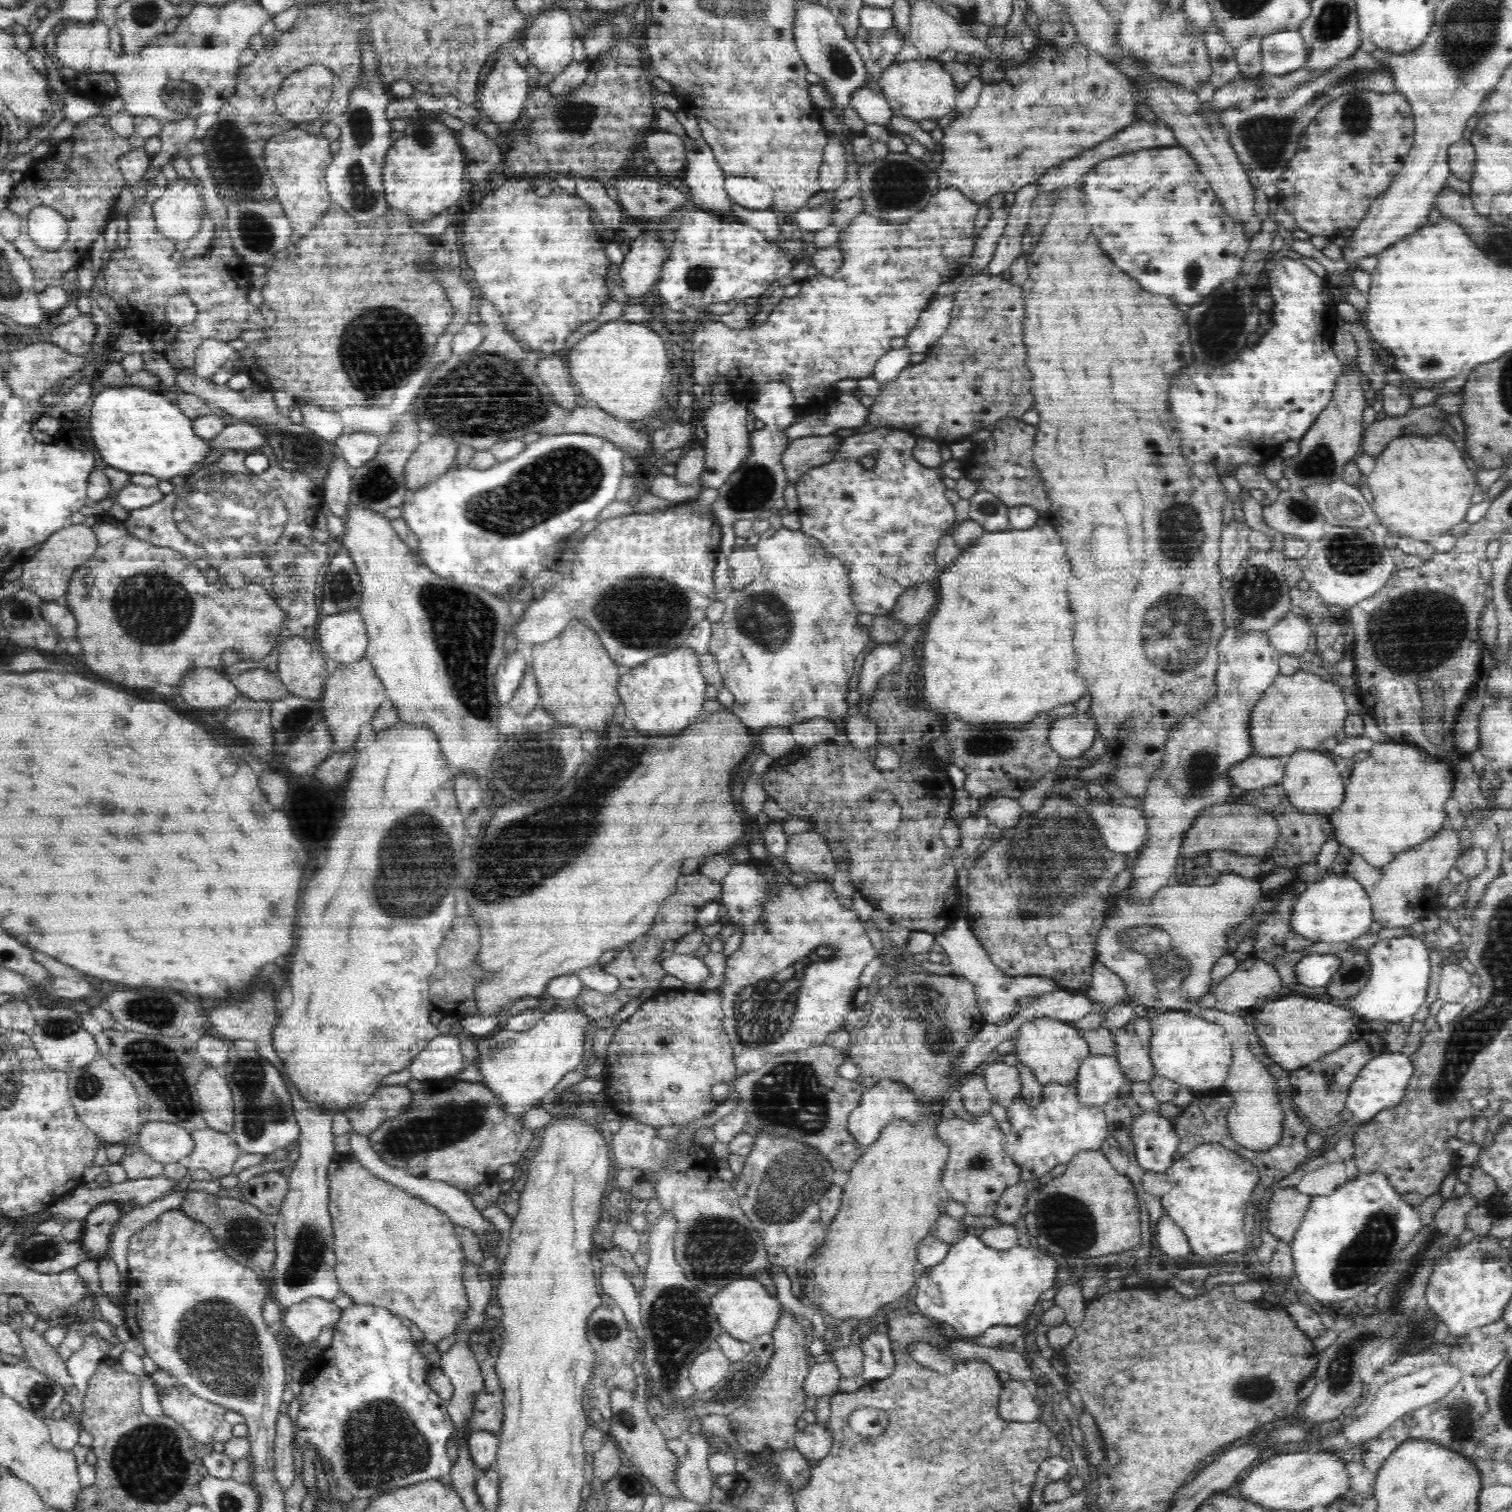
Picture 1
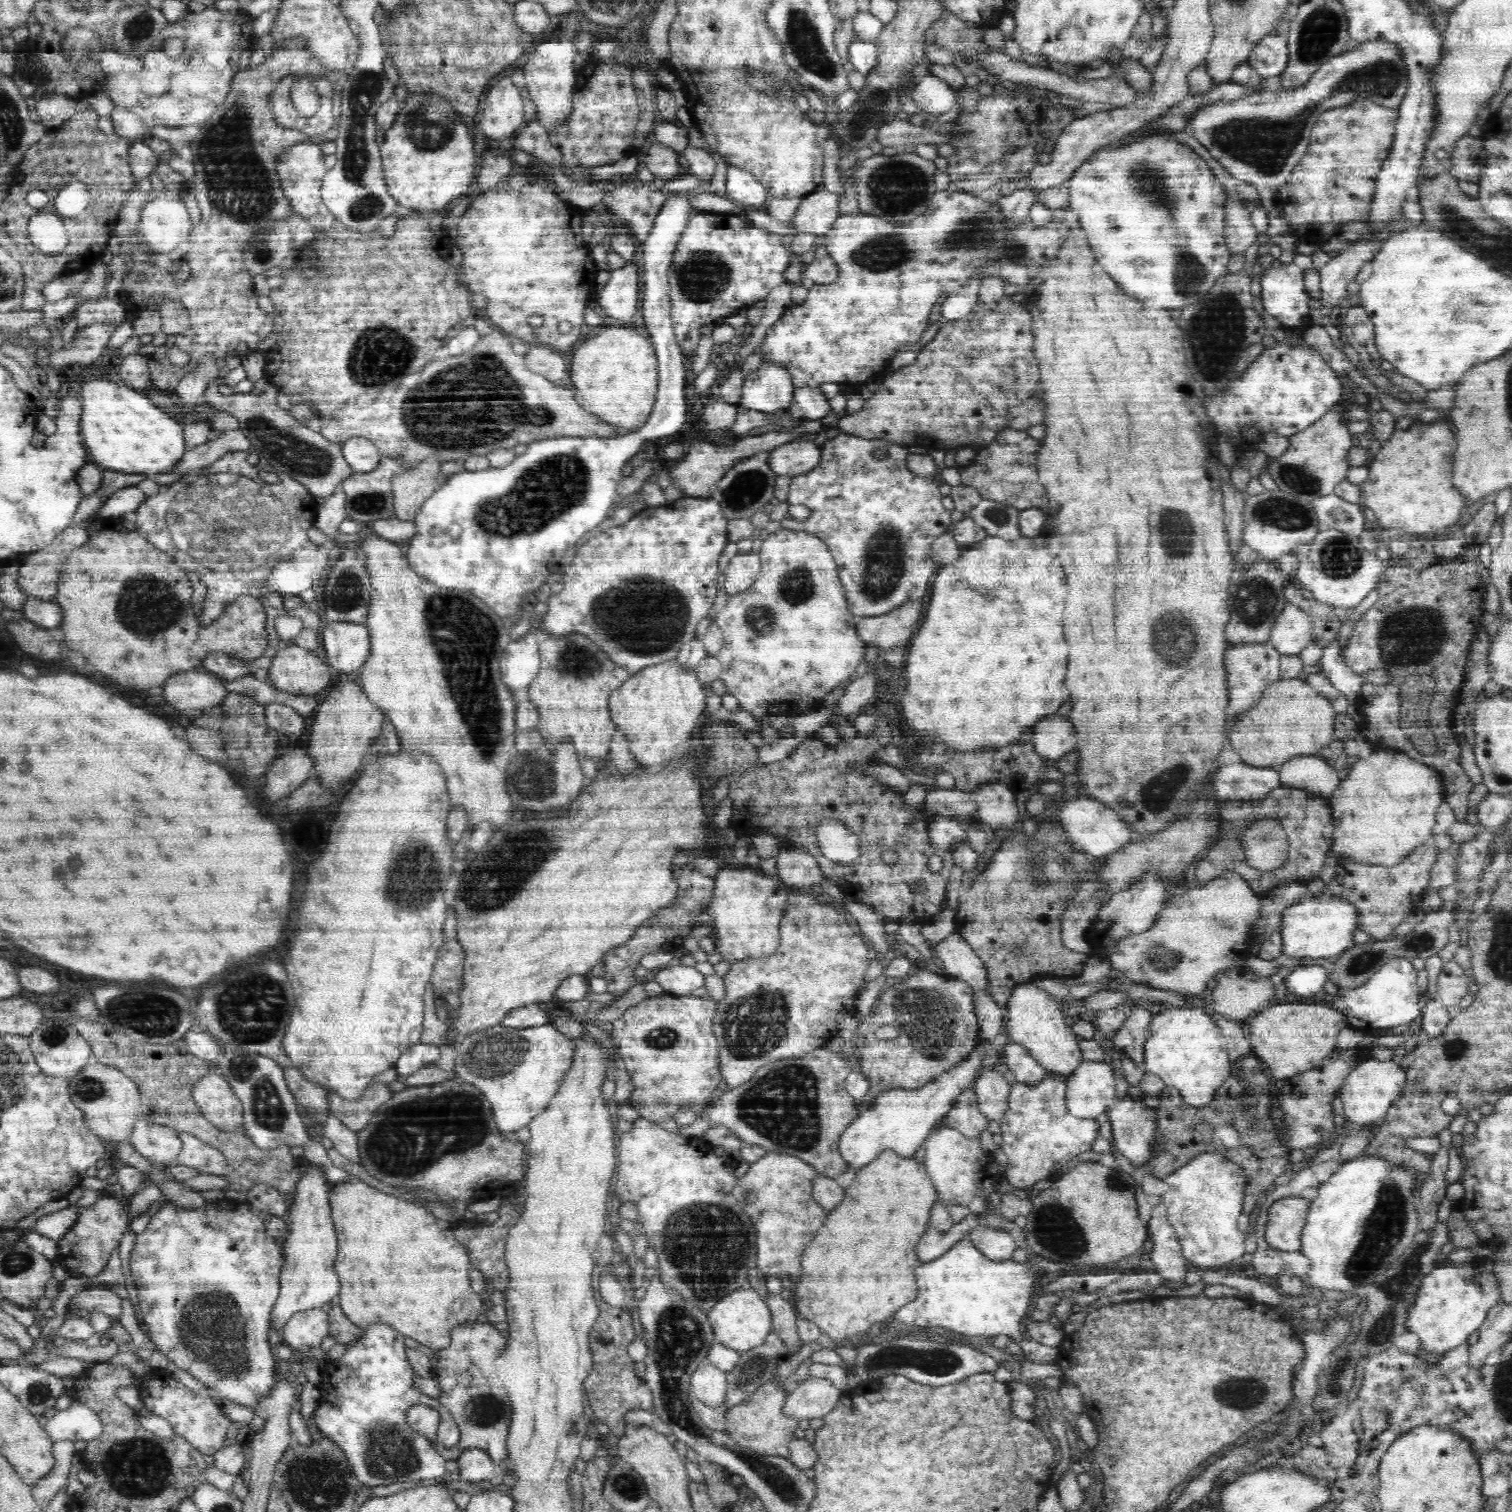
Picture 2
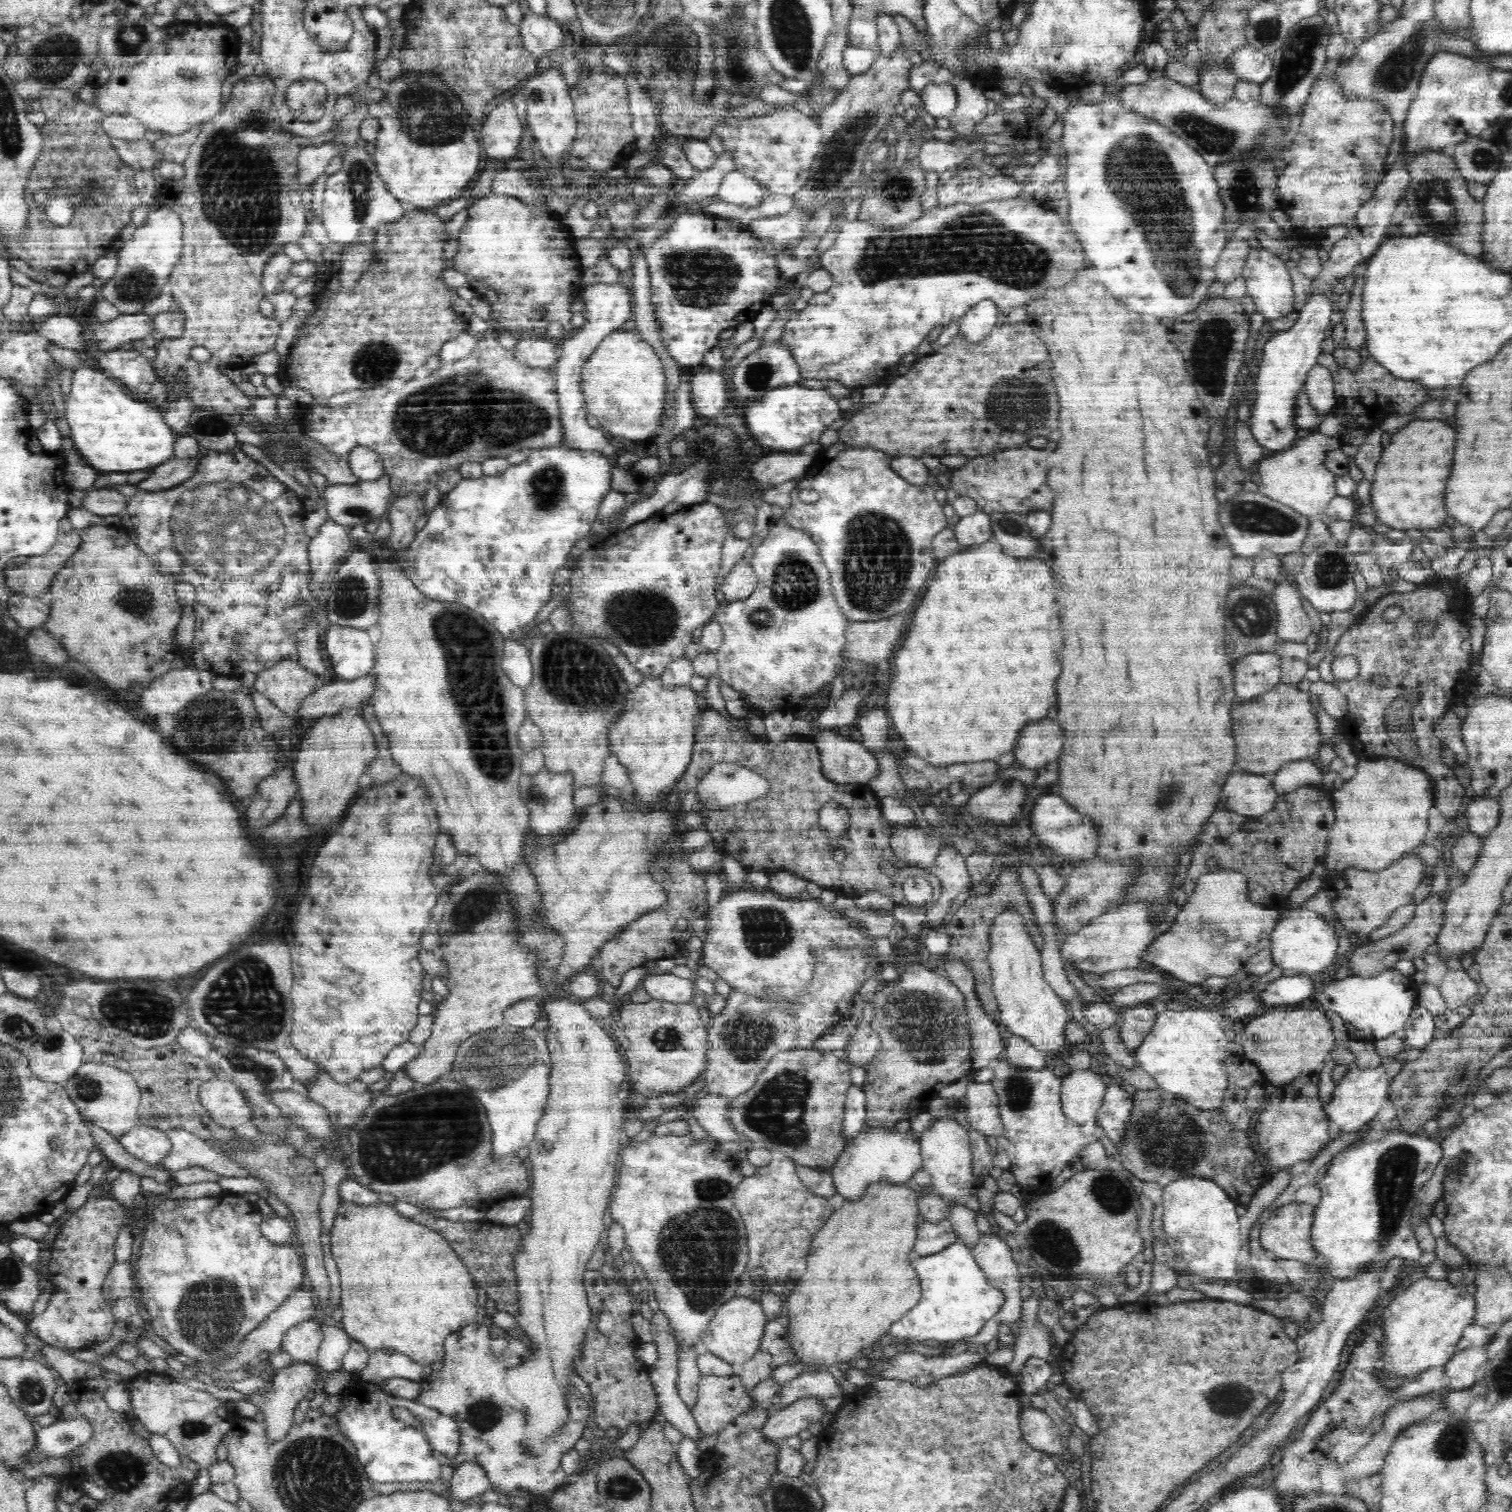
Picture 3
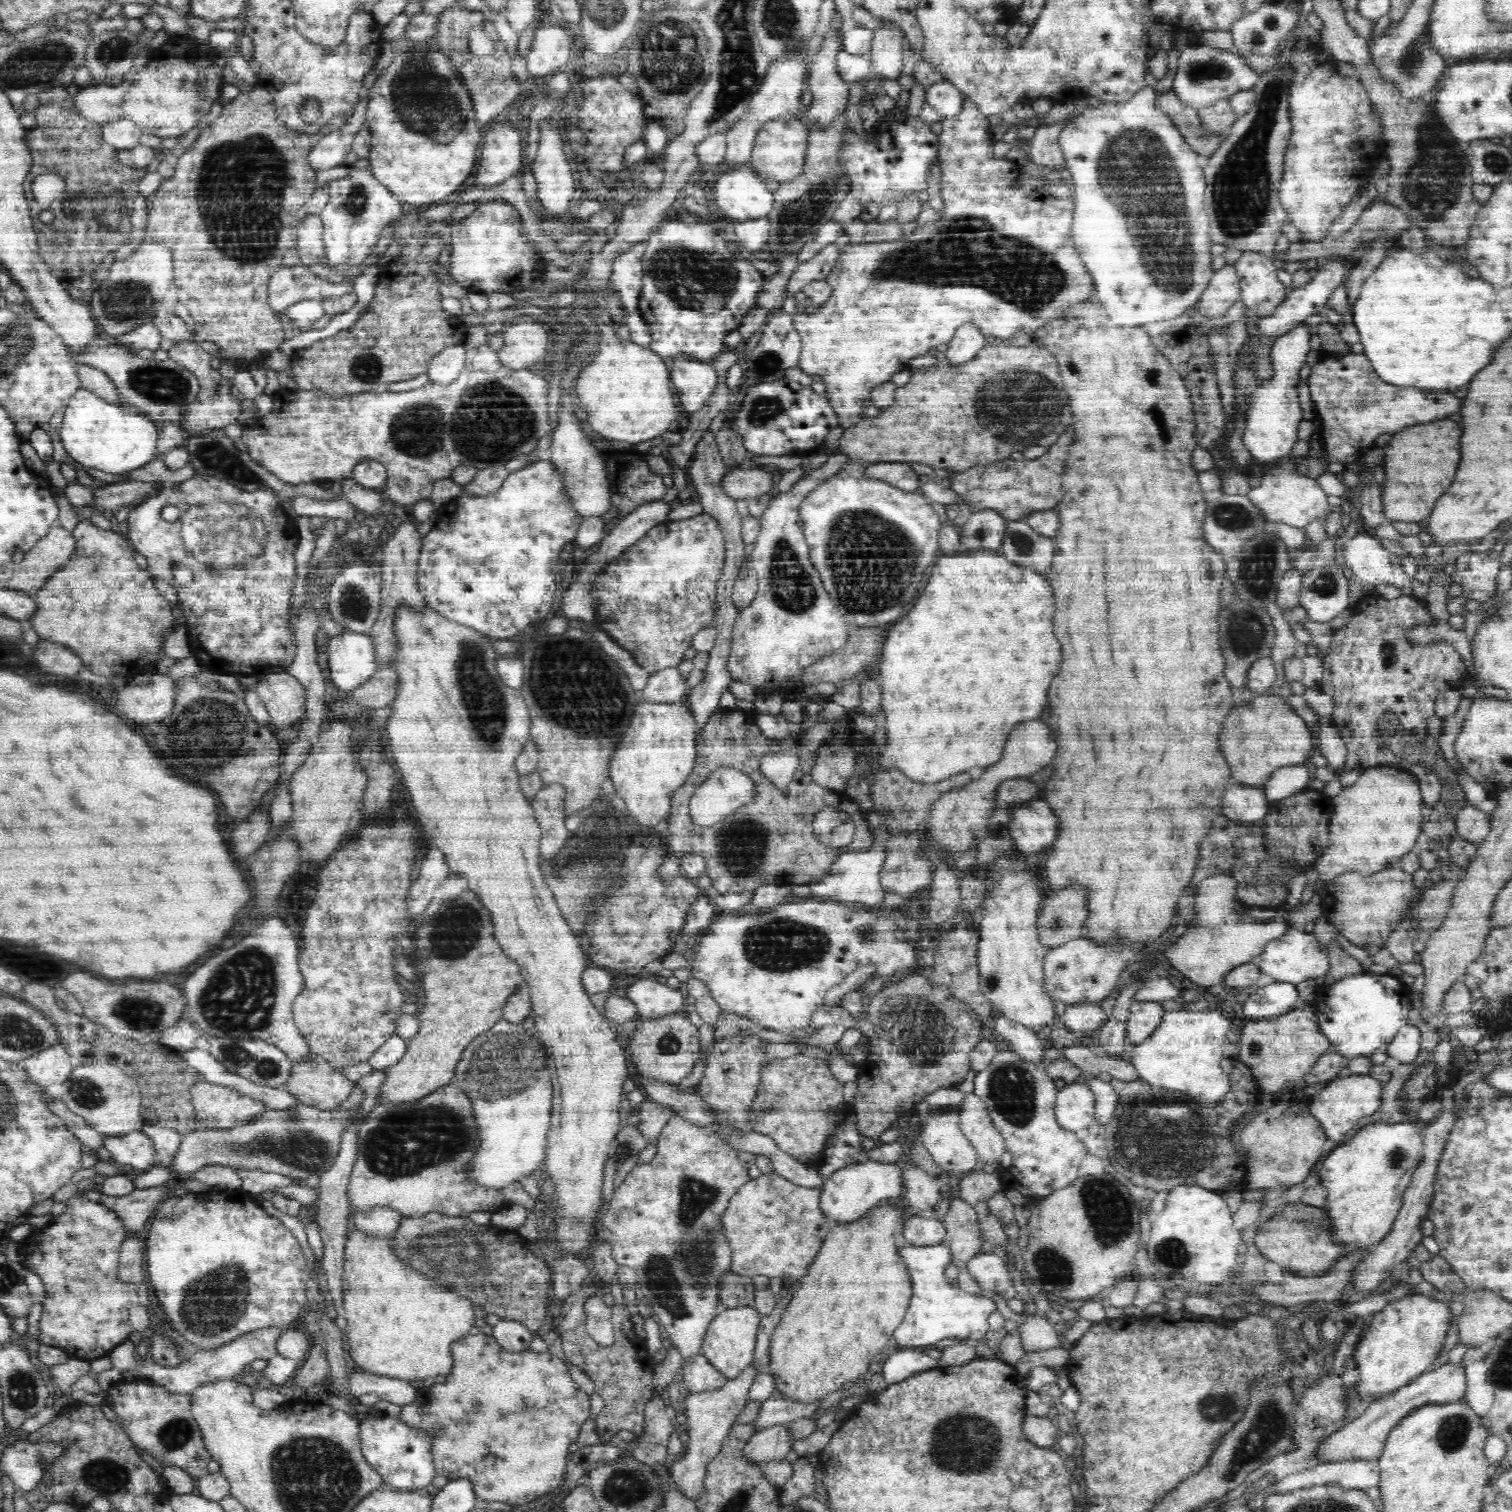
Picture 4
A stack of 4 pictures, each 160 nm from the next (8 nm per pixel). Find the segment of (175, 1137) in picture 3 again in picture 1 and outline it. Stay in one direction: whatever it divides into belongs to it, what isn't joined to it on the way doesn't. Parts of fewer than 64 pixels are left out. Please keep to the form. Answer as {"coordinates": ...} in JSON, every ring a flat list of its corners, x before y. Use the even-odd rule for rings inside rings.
{"coordinates":[[207,1127,191,1131,194,1150,184,1158,188,1179,198,1181,219,1181,232,1172,236,1158,242,1153,240,1147,228,1133]]}

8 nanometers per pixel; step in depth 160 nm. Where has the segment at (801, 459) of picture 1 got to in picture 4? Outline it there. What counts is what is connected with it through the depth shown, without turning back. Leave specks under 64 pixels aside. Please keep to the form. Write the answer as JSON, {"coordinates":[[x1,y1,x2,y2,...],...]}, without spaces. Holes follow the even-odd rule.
{"coordinates":[[770,467,732,469,725,474,722,491,726,491,726,496,732,497,732,500,757,500,772,488,773,471]]}

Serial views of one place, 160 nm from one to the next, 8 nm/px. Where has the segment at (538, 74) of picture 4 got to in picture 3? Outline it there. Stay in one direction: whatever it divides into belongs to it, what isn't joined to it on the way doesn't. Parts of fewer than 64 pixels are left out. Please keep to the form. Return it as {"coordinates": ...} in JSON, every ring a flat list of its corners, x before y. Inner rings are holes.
{"coordinates":[[530,10,524,13,519,27,523,44,529,49,530,54,539,61,546,59,552,53,567,53,567,48,562,48,564,32,560,30,556,19,546,15,538,15]]}

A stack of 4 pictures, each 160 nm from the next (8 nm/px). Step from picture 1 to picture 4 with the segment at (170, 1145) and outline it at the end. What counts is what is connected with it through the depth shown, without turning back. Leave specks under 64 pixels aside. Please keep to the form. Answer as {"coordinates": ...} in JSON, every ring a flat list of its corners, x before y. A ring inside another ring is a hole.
{"coordinates":[[140,1130,120,1136,106,1136,103,1146,110,1152,113,1160,120,1164,128,1164,136,1172,148,1171,157,1164,153,1140]]}

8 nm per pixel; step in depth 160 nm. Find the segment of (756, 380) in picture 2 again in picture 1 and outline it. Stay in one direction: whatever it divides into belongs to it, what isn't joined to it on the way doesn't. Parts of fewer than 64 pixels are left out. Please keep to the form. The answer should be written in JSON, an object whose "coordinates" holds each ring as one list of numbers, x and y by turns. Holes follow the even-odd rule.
{"coordinates":[[766,383,764,387,758,387,755,394,746,402,748,412,752,413,757,420,761,420,765,426,756,428,749,438,752,444,749,458,737,468,734,474,718,489,718,498,711,504,713,513,716,515,721,526,722,540,720,550,724,556,730,556,736,547,733,524,738,520,751,520,766,516,769,510,774,508,774,502,783,498,788,477,781,463,782,453,789,446,789,437,785,435,788,428,795,421,793,406,794,395,790,387,784,383]]}

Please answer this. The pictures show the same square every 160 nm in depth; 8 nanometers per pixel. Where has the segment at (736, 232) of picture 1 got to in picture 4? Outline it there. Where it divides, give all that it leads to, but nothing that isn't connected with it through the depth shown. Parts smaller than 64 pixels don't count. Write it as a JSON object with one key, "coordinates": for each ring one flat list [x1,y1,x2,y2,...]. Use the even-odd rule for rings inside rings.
{"coordinates":[[672,218,662,222,643,243,645,248,642,260,643,284,638,311,650,327,652,336,650,350,667,361,678,356,684,356,690,360,715,361,718,355,727,351,724,336,732,330,737,330,742,324,742,319,752,308,766,280,766,277,760,274,750,262,744,262,742,258,736,260,726,248,728,242,724,242,718,234,714,234,715,231,716,229,708,222,688,226],[676,244,678,244,678,254,684,250,686,256,664,256,668,248,672,248,672,254,674,254]]}

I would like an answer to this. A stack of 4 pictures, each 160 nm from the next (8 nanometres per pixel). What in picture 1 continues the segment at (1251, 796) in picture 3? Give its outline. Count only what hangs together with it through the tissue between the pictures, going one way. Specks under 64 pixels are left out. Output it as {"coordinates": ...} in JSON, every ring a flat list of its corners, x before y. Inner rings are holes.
{"coordinates":[[1252,755,1230,768,1229,776,1237,792,1243,793,1270,785,1280,784,1290,755,1282,757,1260,757]]}

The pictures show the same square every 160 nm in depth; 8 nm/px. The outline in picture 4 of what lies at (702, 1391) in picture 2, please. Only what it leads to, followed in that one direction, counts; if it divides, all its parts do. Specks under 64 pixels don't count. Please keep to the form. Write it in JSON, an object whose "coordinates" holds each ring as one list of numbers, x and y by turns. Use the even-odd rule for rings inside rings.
{"coordinates":[[752,1362,742,1370,738,1378,727,1379,716,1390,689,1393,685,1398,682,1406,687,1418,689,1441,684,1445,682,1457,670,1465,670,1474,673,1476,674,1484,677,1484,680,1491,685,1493,690,1500,696,1501,702,1496,706,1464,719,1454,724,1437,749,1400,749,1390,757,1375,756,1365]]}

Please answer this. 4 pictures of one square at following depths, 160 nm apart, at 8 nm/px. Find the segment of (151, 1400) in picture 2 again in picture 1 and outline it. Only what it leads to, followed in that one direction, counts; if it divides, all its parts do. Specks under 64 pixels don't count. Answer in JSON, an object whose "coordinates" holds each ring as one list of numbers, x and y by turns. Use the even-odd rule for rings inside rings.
{"coordinates":[[180,1383,162,1389,159,1401,165,1416,186,1428,194,1440,213,1445,228,1442,233,1437,233,1426,224,1419,225,1406,196,1396]]}

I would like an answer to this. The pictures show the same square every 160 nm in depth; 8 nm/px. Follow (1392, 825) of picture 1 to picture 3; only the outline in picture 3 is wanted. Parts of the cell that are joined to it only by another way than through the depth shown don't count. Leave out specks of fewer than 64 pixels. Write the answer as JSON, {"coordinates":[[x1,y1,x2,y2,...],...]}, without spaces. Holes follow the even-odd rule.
{"coordinates":[[1394,757,1360,759,1356,767,1356,776,1345,781,1340,789,1331,791,1335,823,1323,858,1328,874,1302,881,1290,892,1285,908,1296,909,1323,890,1331,873,1344,868,1379,871,1424,844,1429,831,1428,812,1435,806,1436,781,1422,768,1406,765]]}

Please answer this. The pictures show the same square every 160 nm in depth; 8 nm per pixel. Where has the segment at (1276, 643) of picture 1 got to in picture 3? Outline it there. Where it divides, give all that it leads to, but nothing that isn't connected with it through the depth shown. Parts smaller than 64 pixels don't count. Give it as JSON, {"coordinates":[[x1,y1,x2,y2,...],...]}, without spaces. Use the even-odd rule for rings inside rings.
{"coordinates":[[1283,577,1276,582,1272,591,1272,603,1276,614,1276,633,1279,642,1306,642,1313,632,1313,624,1304,610,1301,592,1292,584,1292,580]]}

